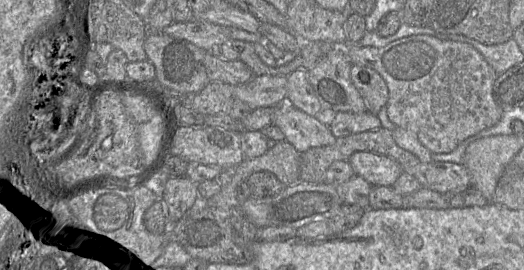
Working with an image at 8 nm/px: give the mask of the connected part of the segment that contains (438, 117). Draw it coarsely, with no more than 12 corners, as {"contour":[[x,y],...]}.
{"contour":[[468,43],[346,44],[431,153],[498,123],[498,75]]}

